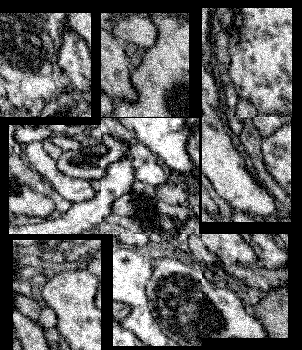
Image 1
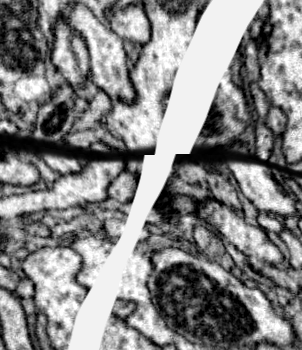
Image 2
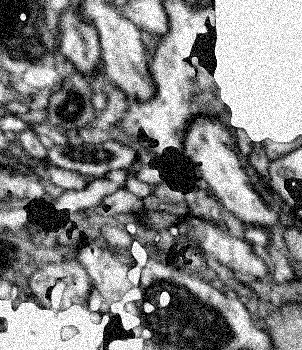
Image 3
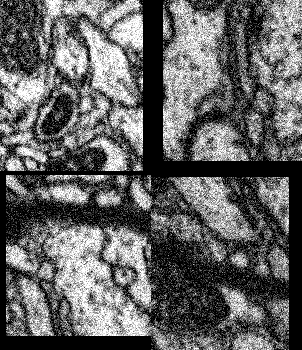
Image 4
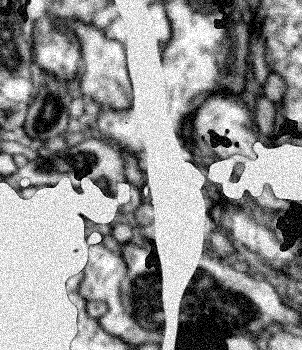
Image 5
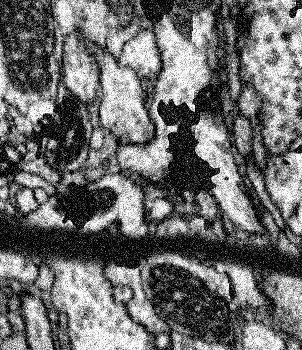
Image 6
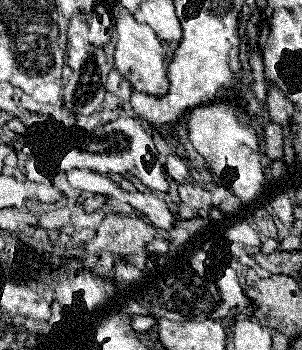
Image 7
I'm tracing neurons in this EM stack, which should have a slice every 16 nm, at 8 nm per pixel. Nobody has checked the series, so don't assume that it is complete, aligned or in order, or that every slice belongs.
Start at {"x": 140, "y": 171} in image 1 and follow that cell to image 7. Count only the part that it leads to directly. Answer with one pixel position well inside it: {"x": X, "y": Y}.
{"x": 176, "y": 166}

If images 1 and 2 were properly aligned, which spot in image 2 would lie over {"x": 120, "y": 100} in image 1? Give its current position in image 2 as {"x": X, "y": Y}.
{"x": 117, "y": 98}

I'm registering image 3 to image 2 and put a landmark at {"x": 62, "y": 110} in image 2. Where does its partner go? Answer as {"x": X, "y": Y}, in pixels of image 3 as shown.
{"x": 77, "y": 103}

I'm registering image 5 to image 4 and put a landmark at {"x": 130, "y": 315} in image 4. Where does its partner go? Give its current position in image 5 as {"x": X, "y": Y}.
{"x": 101, "y": 344}

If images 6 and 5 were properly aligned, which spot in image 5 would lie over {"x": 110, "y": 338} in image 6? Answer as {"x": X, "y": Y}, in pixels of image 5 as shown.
{"x": 86, "y": 349}

